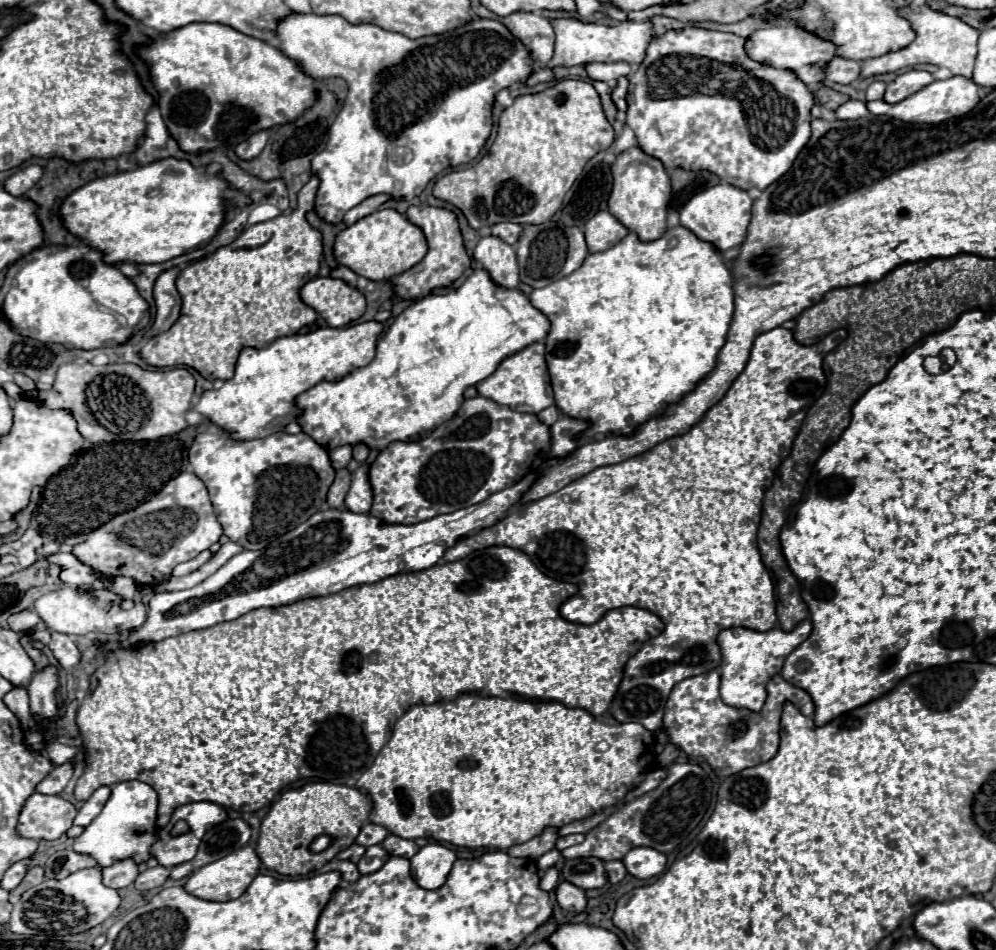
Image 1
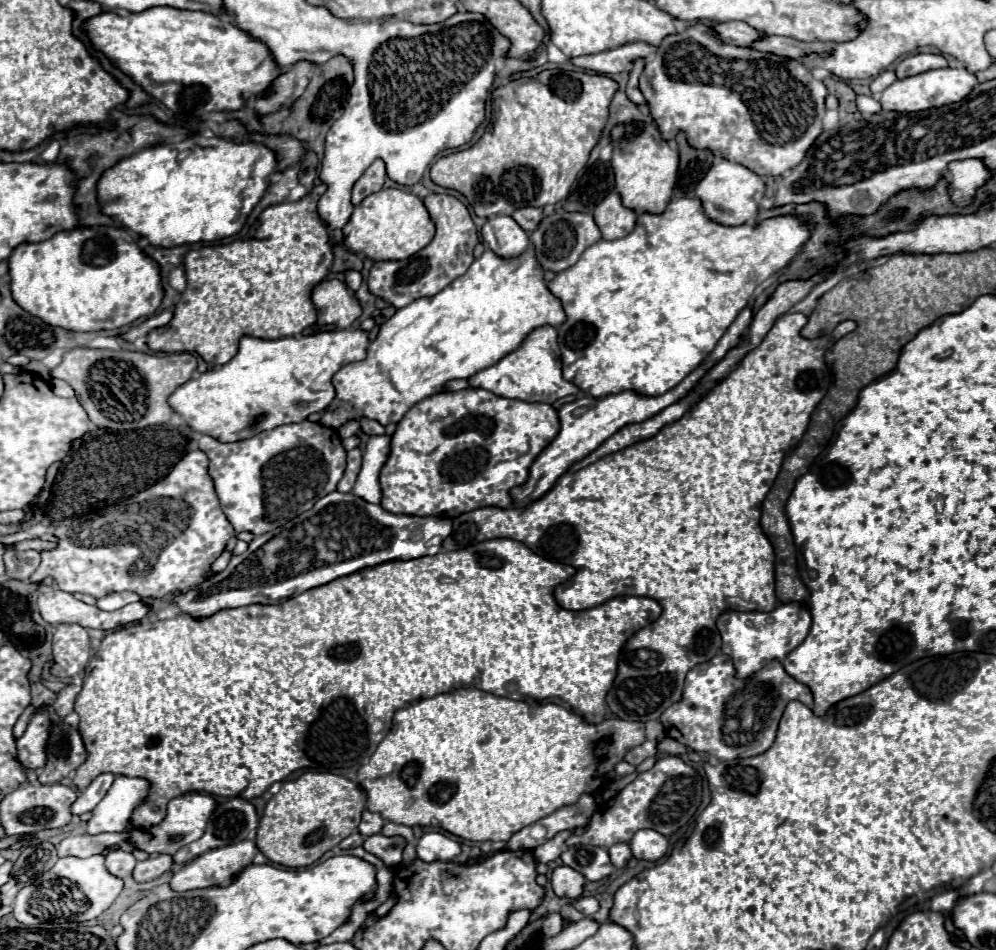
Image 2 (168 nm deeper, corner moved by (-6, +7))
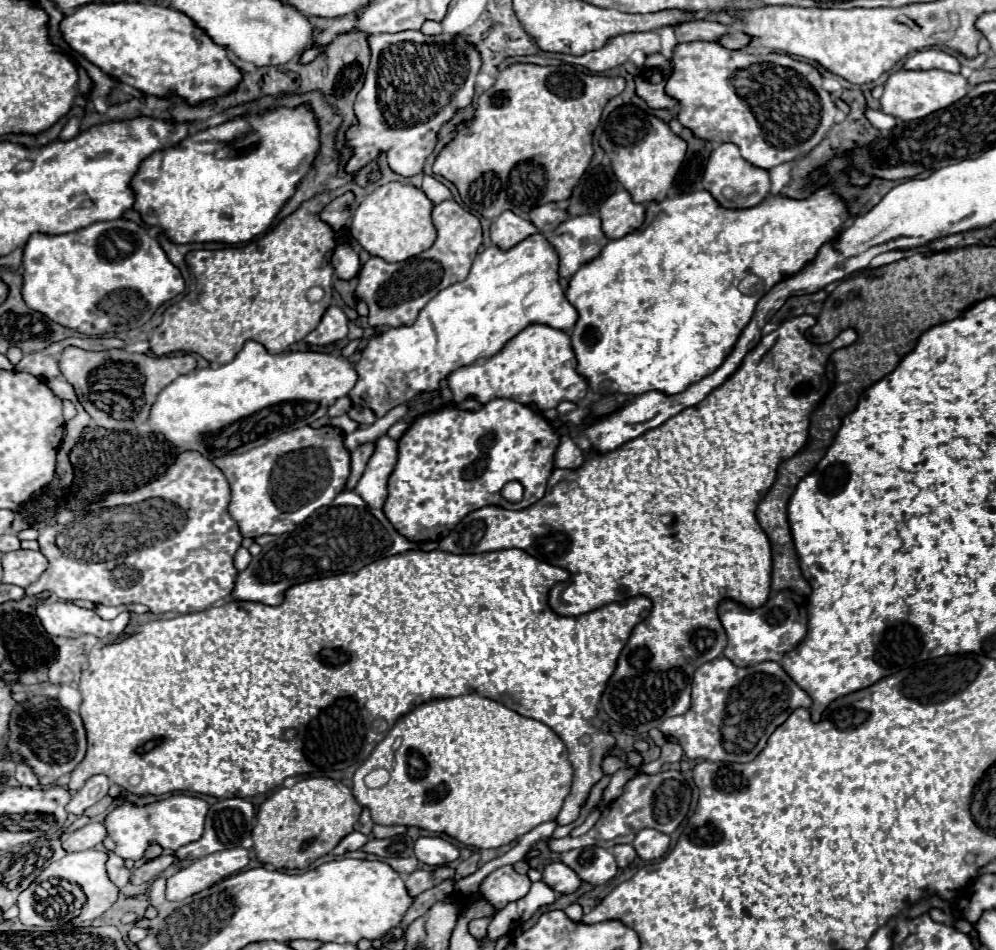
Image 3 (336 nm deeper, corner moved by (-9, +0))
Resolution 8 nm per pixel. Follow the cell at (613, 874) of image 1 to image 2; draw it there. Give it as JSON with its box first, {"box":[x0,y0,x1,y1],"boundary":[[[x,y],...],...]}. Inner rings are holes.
{"box":[608,843,632,869],"boundary":[[[616,843],[616,845],[612,845],[612,847],[608,849],[608,853],[610,853],[612,863],[614,863],[618,869],[626,867],[626,863],[628,863],[630,857],[632,857],[628,843]]]}

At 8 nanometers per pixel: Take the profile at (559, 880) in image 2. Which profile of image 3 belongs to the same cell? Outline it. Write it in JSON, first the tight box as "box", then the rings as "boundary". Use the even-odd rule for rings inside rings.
{"box":[543,862,581,894],"boundary":[[[553,862],[545,866],[543,882],[557,894],[571,894],[581,886],[579,876],[575,876],[575,872],[571,872],[571,868],[567,868],[563,862]]]}

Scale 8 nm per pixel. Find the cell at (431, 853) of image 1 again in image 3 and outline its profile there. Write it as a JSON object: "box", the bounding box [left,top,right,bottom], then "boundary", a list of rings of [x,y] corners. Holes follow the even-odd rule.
{"box":[415,836,459,866],"boundary":[[[421,836],[415,842],[415,856],[429,866],[445,866],[459,858],[459,848],[439,836]]]}

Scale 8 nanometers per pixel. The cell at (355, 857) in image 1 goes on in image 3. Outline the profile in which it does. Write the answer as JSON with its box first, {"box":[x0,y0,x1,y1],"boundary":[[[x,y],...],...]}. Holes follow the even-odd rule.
{"box":[333,832,369,856],"boundary":[[[351,832],[351,834],[347,834],[347,836],[337,844],[337,848],[333,850],[333,854],[343,856],[345,852],[359,850],[359,848],[363,848],[363,844],[365,844],[367,840],[369,840],[369,838],[367,838],[365,834],[361,834],[361,832]]]}

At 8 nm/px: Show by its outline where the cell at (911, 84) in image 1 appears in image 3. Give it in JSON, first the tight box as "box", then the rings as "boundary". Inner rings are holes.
{"box":[903,50,959,72],"boundary":[[[921,50],[915,52],[913,56],[909,56],[903,64],[905,70],[945,70],[945,72],[959,72],[959,62],[957,58],[953,58],[951,54],[943,52],[943,50]]]}

